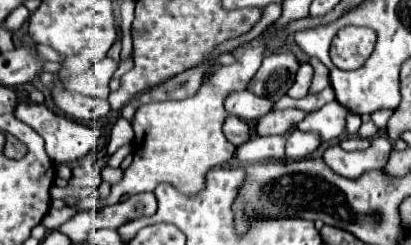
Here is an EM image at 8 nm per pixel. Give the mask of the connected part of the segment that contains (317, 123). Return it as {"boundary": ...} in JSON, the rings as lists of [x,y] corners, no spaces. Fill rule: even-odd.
{"boundary":[[[331,101],[321,109],[307,113],[307,117],[297,125],[297,129],[319,131],[323,141],[331,141],[345,131],[345,115],[347,109],[343,109],[337,101]]]}

